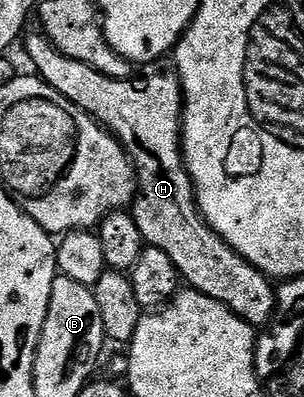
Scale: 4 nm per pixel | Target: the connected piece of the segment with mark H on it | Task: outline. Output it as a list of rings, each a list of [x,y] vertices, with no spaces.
[[[42,34],[28,35],[27,56],[35,63],[34,71],[39,79],[44,80],[57,94],[69,98],[73,106],[81,106],[81,110],[89,113],[98,124],[103,125],[119,145],[127,151],[131,159],[131,167],[135,169],[137,195],[130,209],[132,218],[137,222],[137,230],[141,230],[144,245],[151,245],[167,254],[178,275],[182,277],[196,292],[205,294],[217,302],[221,302],[233,314],[237,314],[245,323],[252,326],[266,326],[271,323],[275,314],[276,289],[272,281],[257,270],[237,250],[233,250],[219,235],[207,225],[207,219],[199,213],[199,204],[195,201],[195,187],[191,176],[187,173],[187,165],[183,163],[181,151],[181,119],[183,117],[183,88],[179,85],[179,75],[172,61],[164,58],[157,66],[146,69],[144,76],[118,80],[109,78],[97,70],[93,70],[85,62],[77,62],[68,56],[62,56]]]

